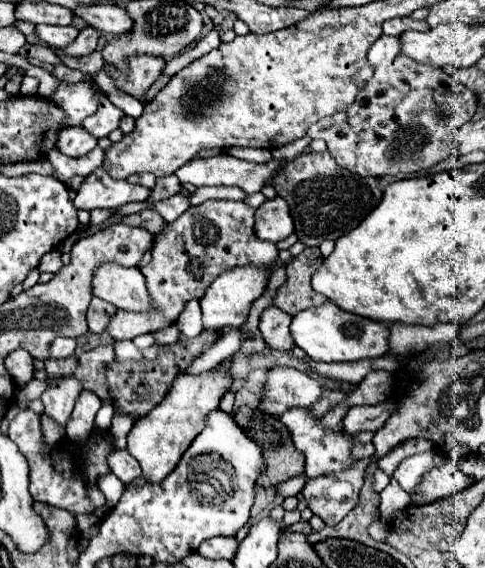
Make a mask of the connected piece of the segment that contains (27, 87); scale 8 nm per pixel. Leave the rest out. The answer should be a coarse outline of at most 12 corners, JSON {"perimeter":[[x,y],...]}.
{"perimeter":[[24,75],[20,94],[37,94],[39,80]]}

